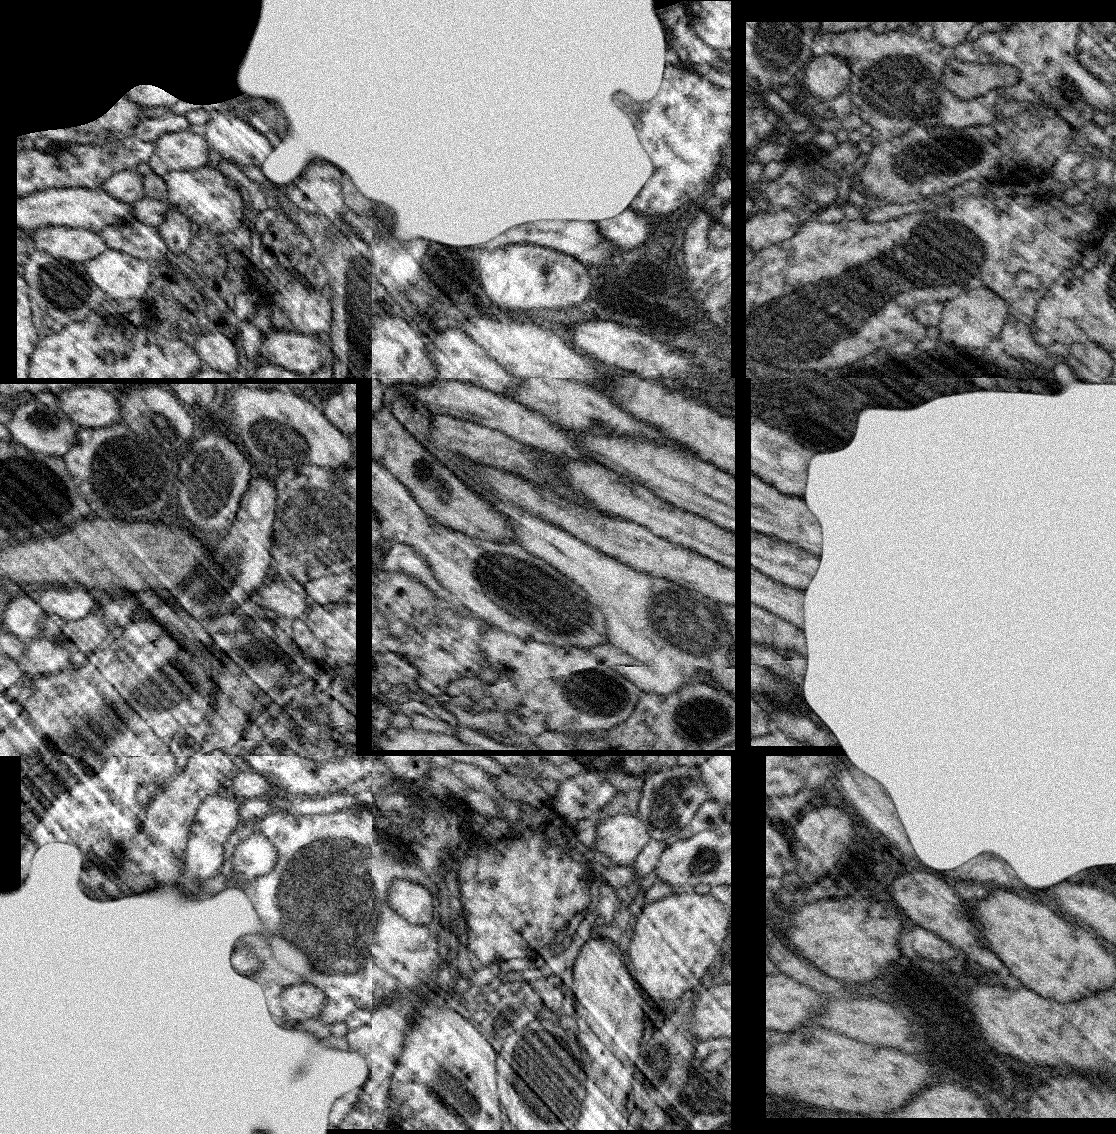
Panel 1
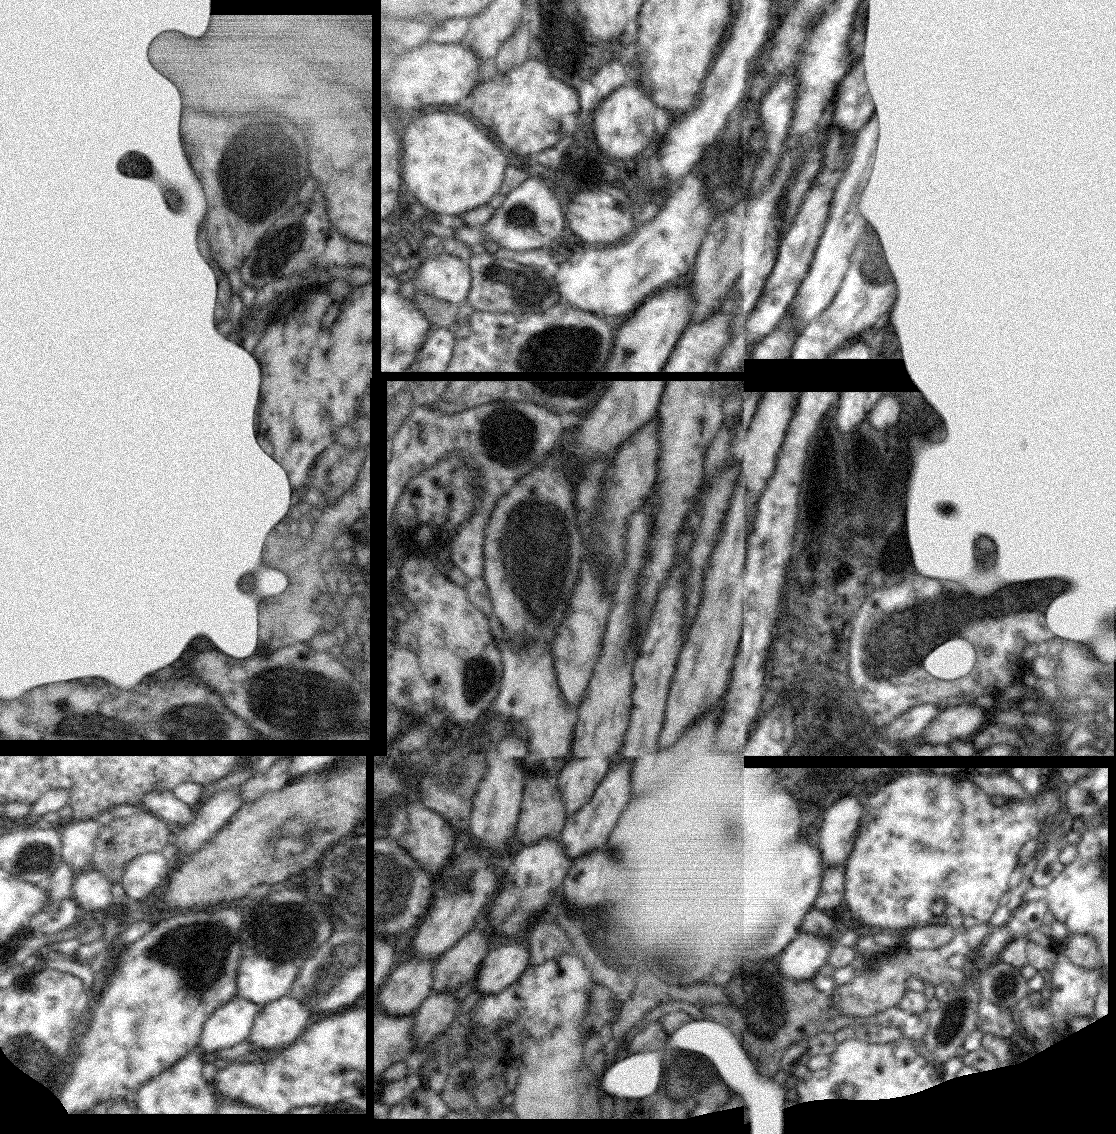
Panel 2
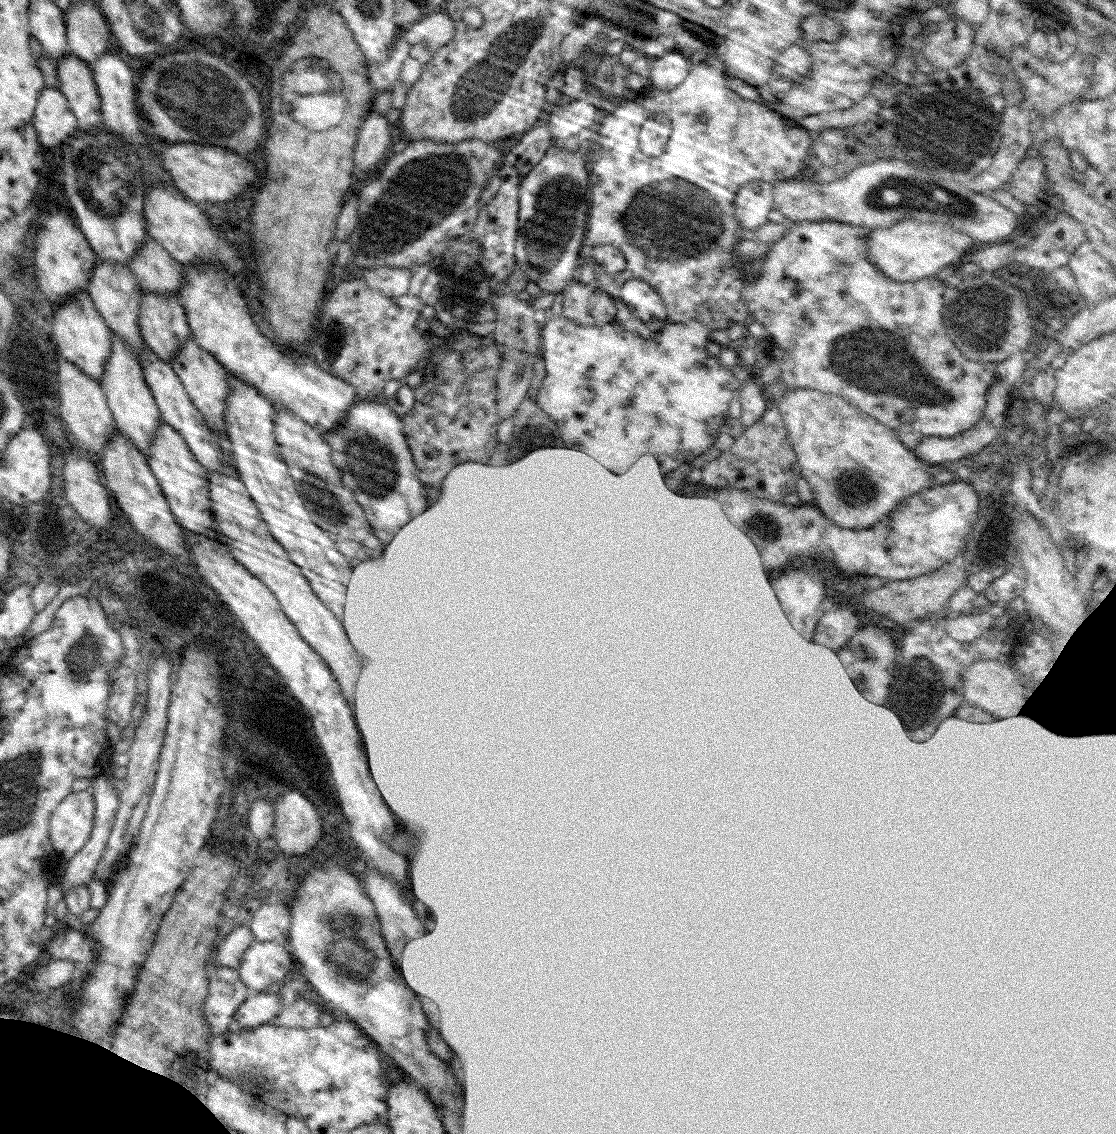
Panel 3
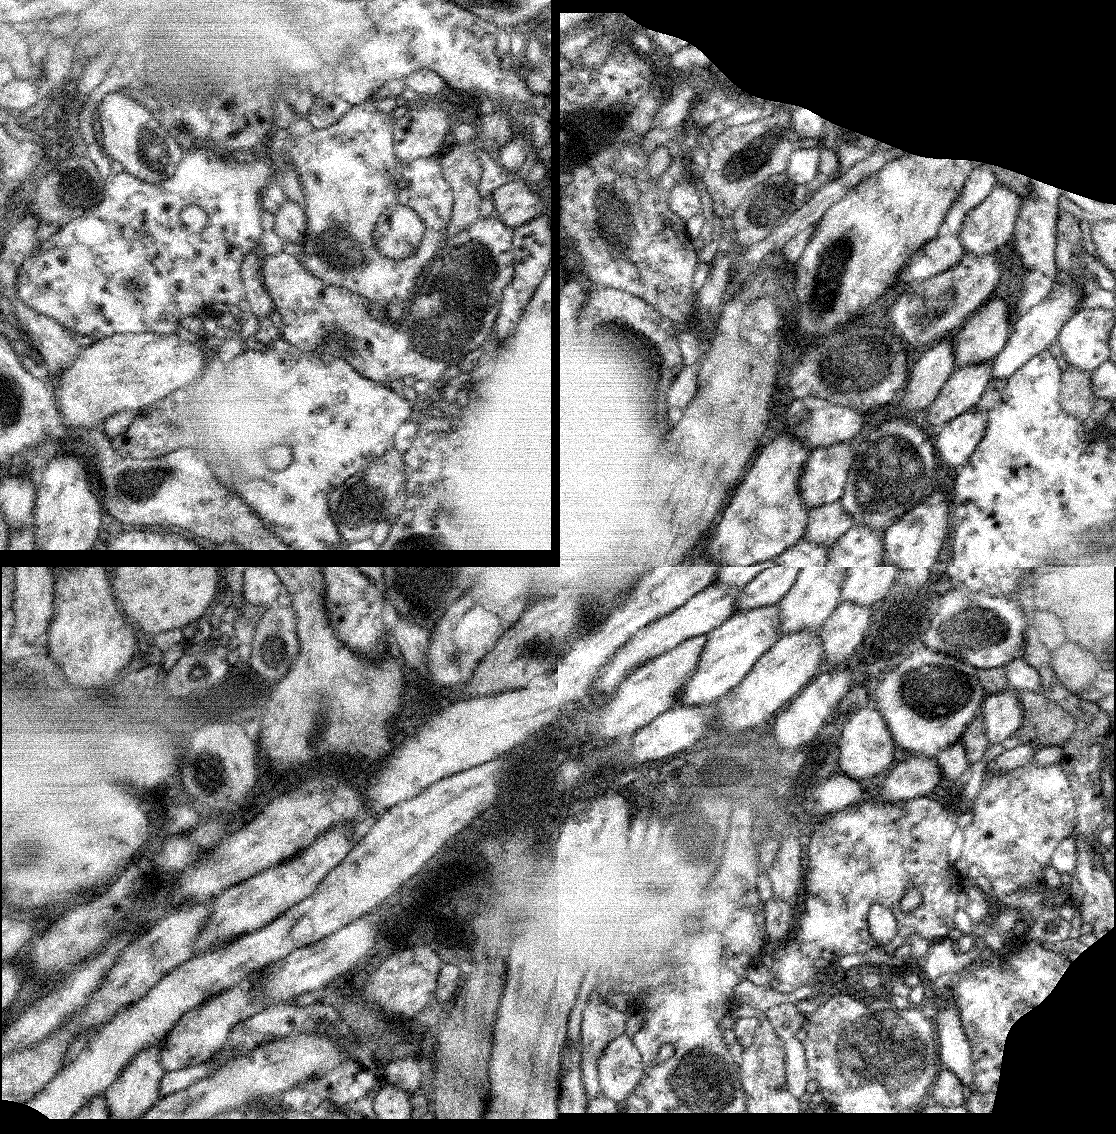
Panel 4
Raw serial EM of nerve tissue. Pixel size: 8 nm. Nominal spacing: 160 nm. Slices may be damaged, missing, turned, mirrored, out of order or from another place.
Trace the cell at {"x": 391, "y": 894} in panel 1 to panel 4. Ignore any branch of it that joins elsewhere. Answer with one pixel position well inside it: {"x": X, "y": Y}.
{"x": 332, "y": 420}

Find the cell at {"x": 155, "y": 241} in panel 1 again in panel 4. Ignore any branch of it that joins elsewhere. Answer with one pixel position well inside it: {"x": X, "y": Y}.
{"x": 1107, "y": 382}

